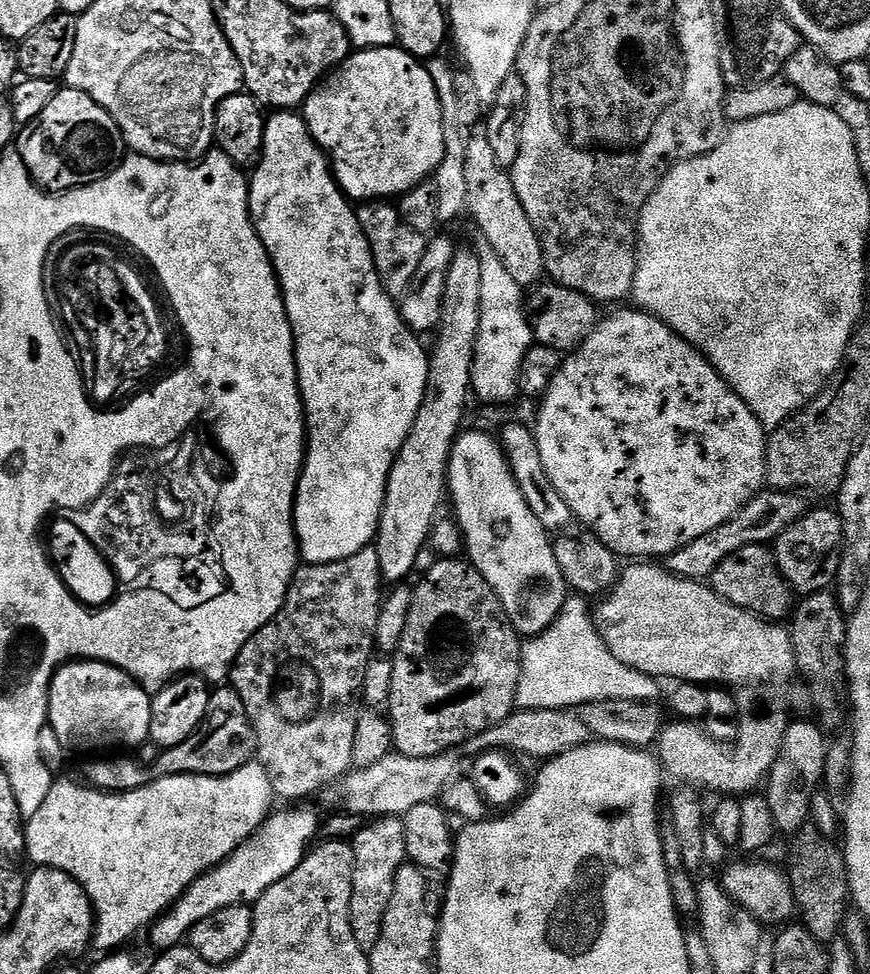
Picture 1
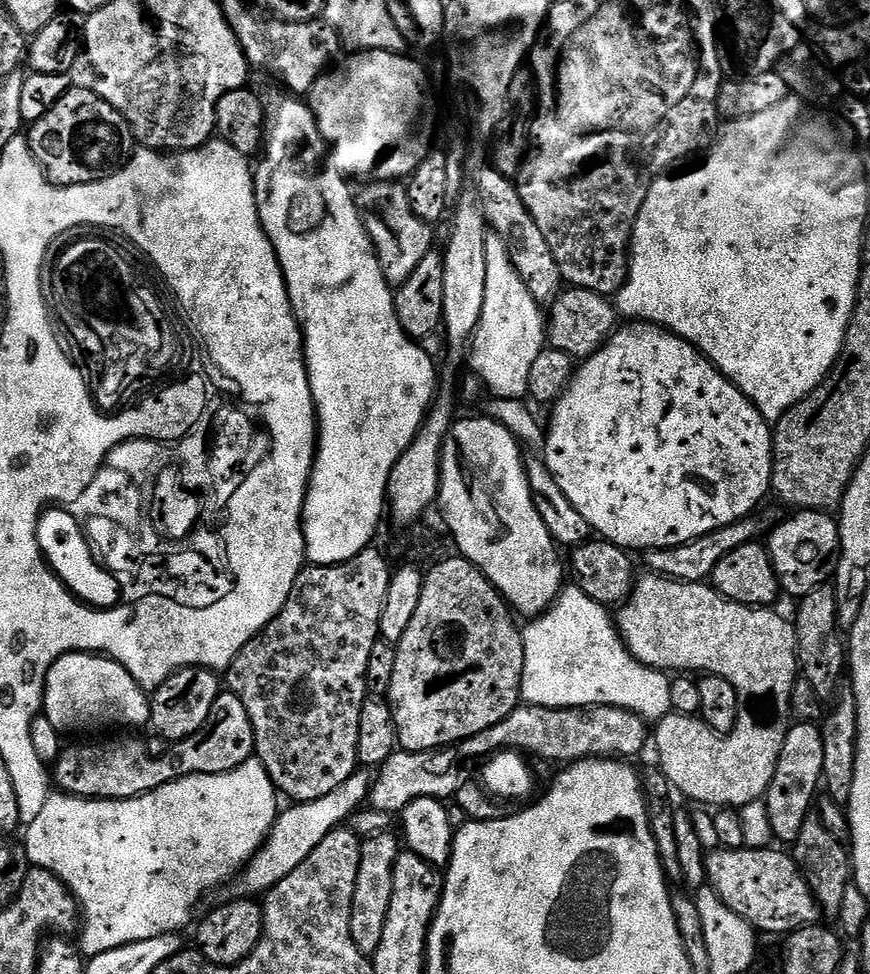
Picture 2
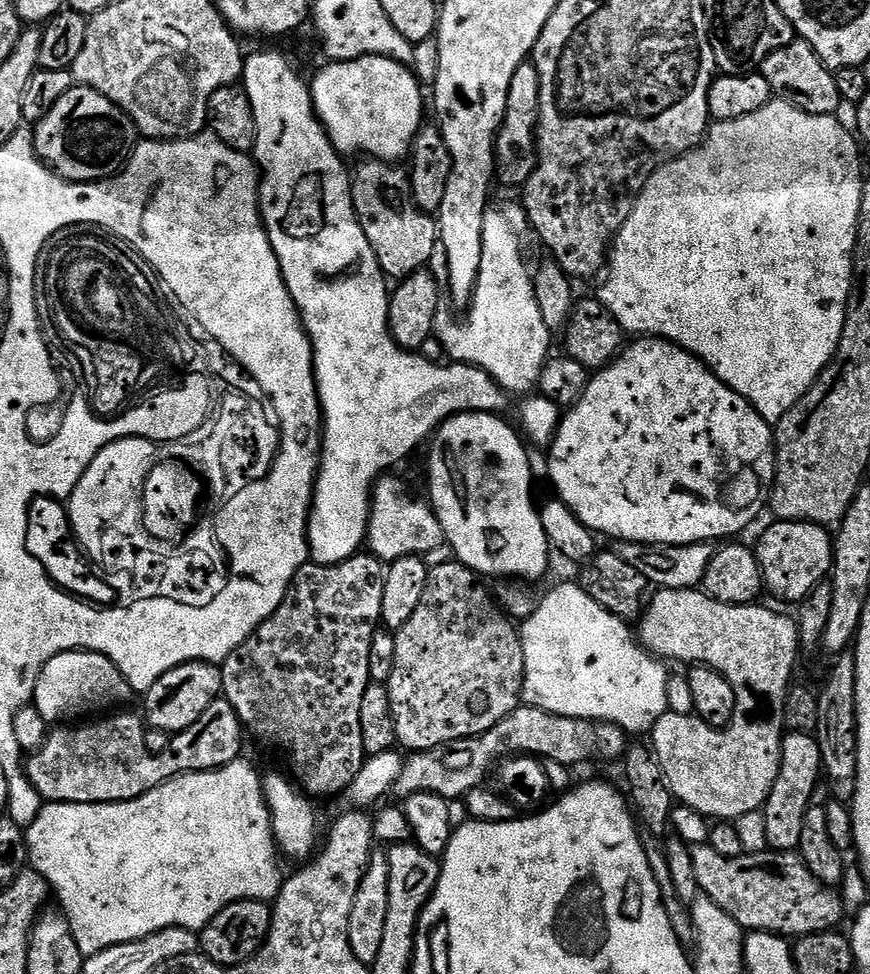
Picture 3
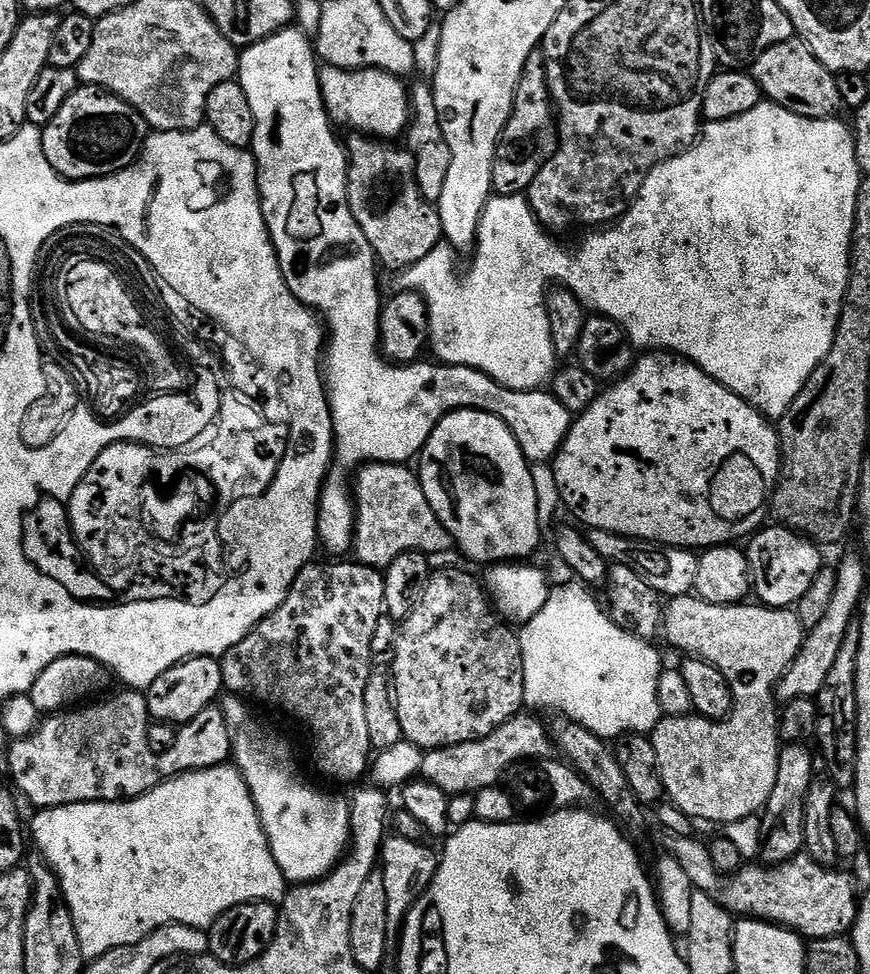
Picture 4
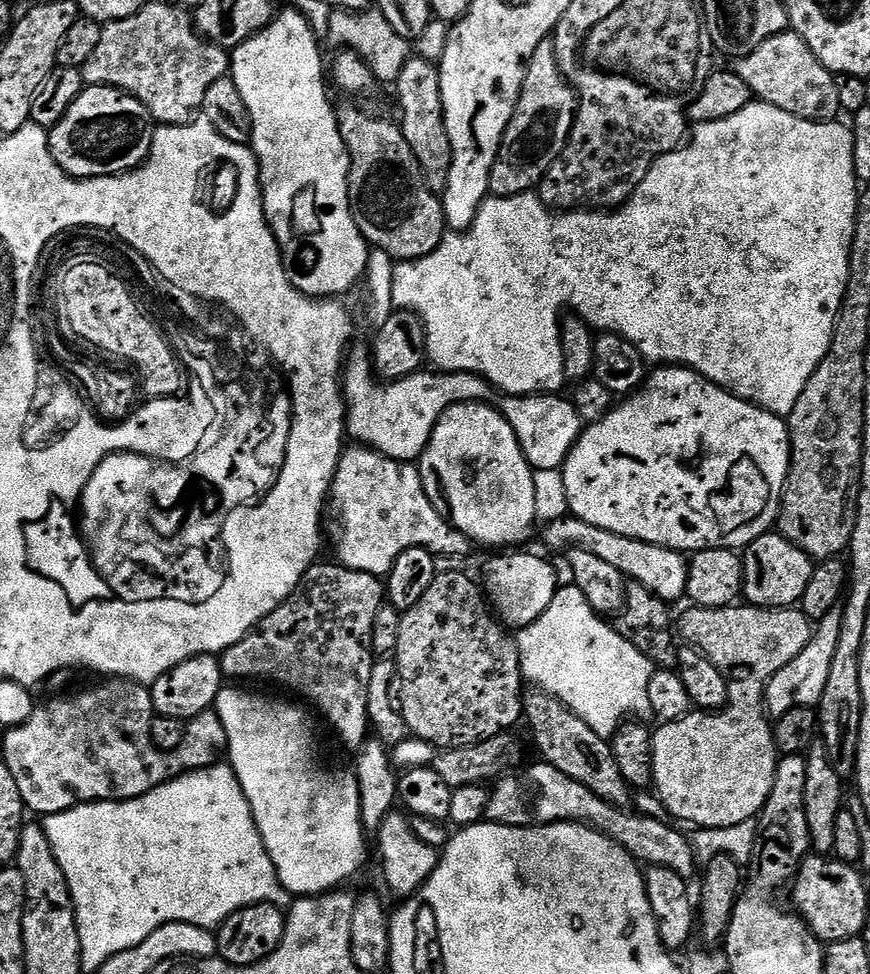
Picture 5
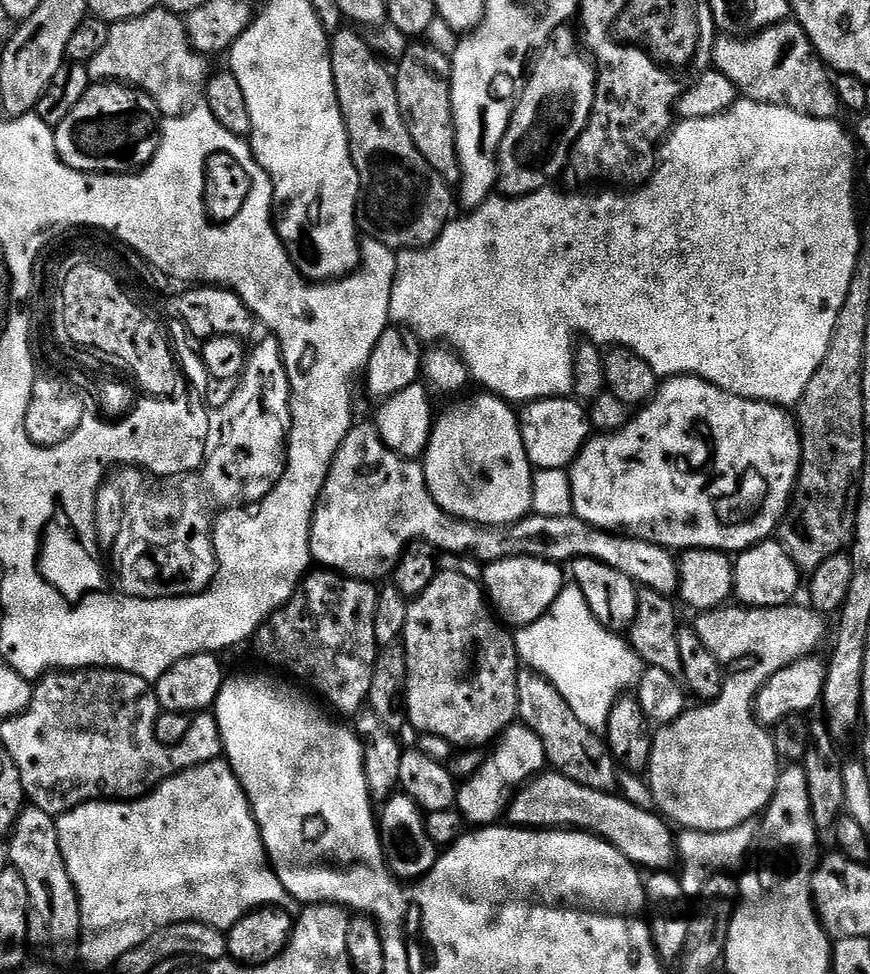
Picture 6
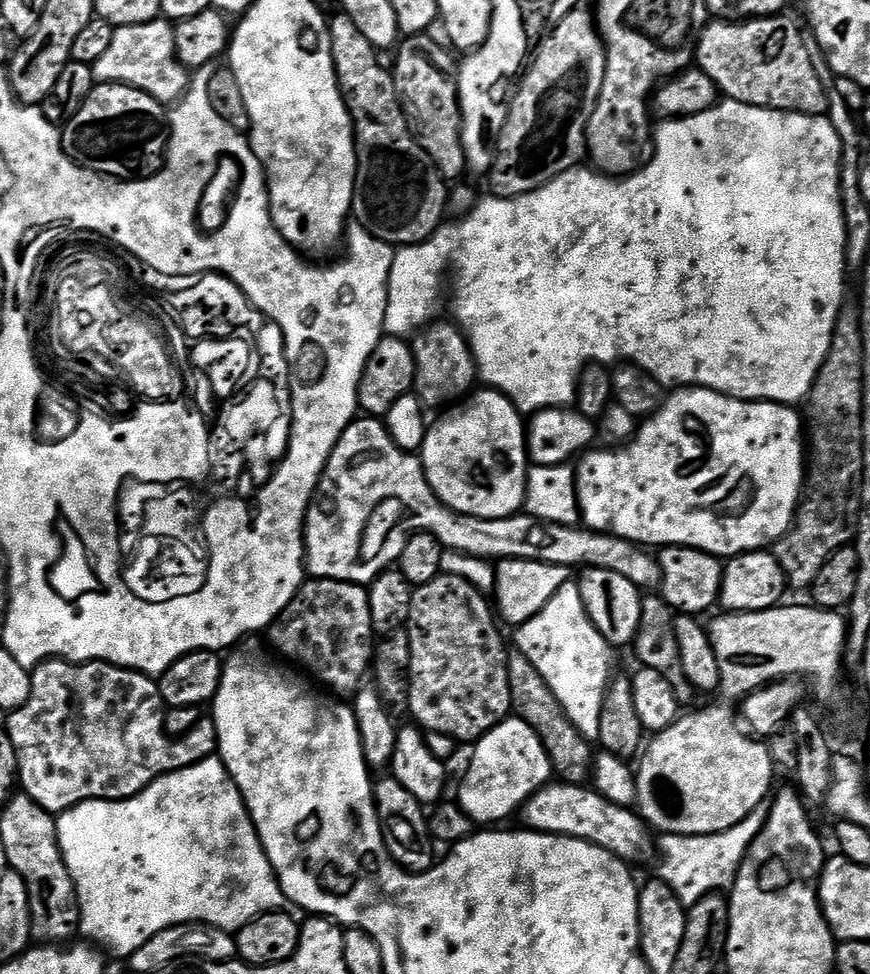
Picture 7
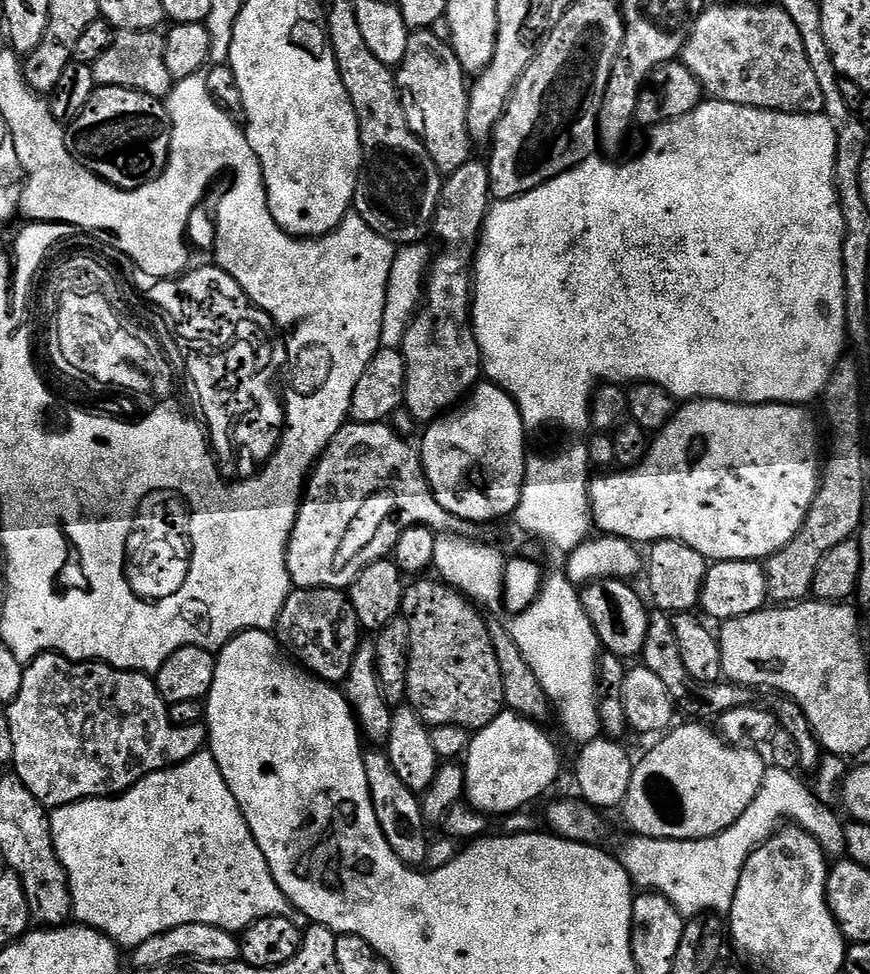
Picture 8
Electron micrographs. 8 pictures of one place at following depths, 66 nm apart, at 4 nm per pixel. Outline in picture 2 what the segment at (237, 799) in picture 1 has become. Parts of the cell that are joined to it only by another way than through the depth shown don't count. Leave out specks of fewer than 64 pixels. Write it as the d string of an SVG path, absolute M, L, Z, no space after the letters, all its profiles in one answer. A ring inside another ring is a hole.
M255 758L242 762L242 766L222 774L183 776L180 780L175 780L158 790L148 792L145 796L135 796L129 800L82 800L78 796L52 794L48 797L46 807L38 813L38 818L34 818L34 822L30 822L23 829L22 847L28 856L29 865L53 872L67 886L68 891L76 897L78 912L82 917L82 923L78 928L78 933L80 932L78 947L85 957L91 958L98 954L106 954L106 950L118 950L122 946L130 946L134 942L146 942L146 938L183 933L183 928L188 923L190 923L189 925L193 923L200 899L207 892L222 887L231 876L239 877L244 865L264 844L278 815L276 800L278 801L278 793L274 782L270 778L266 766L262 766L262 762Z

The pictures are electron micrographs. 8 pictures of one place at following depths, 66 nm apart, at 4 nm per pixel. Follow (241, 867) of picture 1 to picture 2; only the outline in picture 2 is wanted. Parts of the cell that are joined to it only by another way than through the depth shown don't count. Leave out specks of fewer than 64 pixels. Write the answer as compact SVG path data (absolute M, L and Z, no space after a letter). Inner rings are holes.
M358 770L350 778L346 778L346 782L342 782L342 786L338 786L338 790L330 790L330 794L326 794L326 798L318 798L308 804L296 802L288 806L292 808L286 809L285 812L283 809L277 815L272 831L264 840L264 844L244 865L242 875L238 880L241 890L244 891L241 893L248 898L255 897L257 895L255 892L266 894L275 884L282 882L282 878L286 878L286 874L290 874L298 866L302 866L304 859L335 828L341 827L348 817L365 807L372 790L373 779L371 771Z

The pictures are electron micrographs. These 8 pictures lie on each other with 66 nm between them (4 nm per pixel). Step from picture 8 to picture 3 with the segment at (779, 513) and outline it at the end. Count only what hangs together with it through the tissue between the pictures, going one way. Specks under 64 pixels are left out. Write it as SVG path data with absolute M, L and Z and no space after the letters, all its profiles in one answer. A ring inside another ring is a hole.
M636 338L633 339L633 341L633 344L631 341L611 364L599 369L599 371L589 379L586 390L582 394L582 398L579 402L563 413L560 425L556 431L556 437L552 439L552 443L547 449L547 452L549 451L548 476L552 479L553 486L556 487L555 495L563 500L564 505L568 507L581 522L592 529L593 533L599 534L601 537L603 537L602 535L609 536L612 542L625 540L626 542L634 542L635 544L706 544L709 542L724 542L729 538L739 537L736 535L738 535L747 524L754 523L755 520L759 518L760 511L762 511L763 508L765 511L772 494L772 483L774 482L774 474L776 473L776 445L774 443L773 429L754 411L750 401L746 398L742 398L734 389L722 383L693 352L687 352L685 348L679 348L678 345L671 344L669 340L659 338Z

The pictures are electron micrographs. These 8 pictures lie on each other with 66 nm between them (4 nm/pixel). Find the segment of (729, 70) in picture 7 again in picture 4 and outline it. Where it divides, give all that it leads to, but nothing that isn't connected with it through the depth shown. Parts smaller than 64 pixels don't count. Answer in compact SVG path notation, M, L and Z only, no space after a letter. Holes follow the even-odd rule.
M799 38L770 46L757 58L755 64L751 65L750 71L758 82L761 93L771 103L781 104L794 114L811 120L830 120L839 113L836 111L842 108L835 75Z

